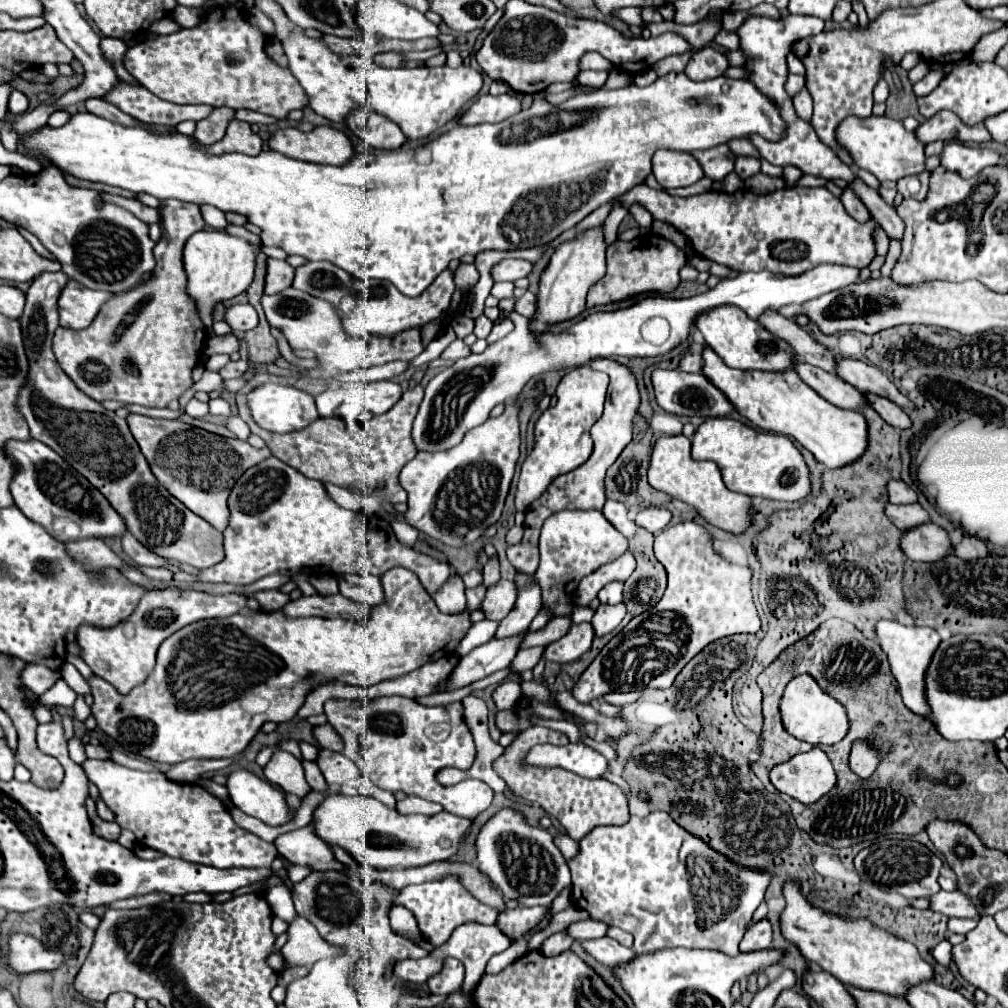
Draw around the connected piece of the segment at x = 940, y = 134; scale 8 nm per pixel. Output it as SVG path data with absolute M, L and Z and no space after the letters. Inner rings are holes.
M939 112L939 116L933 116L925 120L917 130L915 136L923 142L935 142L935 140L961 140L961 142L991 142L989 132L983 124L977 124L969 128L959 116L953 116L953 112Z

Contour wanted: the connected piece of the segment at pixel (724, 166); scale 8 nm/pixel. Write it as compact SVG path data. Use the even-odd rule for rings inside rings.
M725 144L707 148L701 152L691 152L691 154L697 158L705 176L709 176L711 180L721 180L721 176L727 176L733 170L735 156L731 154L731 150Z

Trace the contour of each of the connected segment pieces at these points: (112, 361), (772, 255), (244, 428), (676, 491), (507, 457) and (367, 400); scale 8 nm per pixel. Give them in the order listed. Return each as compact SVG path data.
M163 200L161 206L159 206L159 214L161 214L161 216L159 216L159 224L161 224L163 236L161 236L161 240L157 242L157 246L155 246L155 250L153 250L153 252L155 252L155 260L157 260L157 266L155 266L155 270L153 270L153 276L151 276L147 282L139 284L137 288L133 288L133 290L129 290L129 292L123 292L123 294L117 294L113 300L105 302L105 308L101 308L101 312L97 314L97 320L93 320L93 324L91 324L89 328L71 330L71 328L59 326L59 328L55 330L55 336L53 336L53 352L55 352L55 356L57 356L59 366L61 366L61 368L65 370L65 374L77 384L79 390L83 390L89 398L93 398L93 400L97 400L97 402L101 402L101 400L119 400L119 402L123 402L123 404L141 404L141 406L149 406L149 408L167 408L167 404L169 404L171 400L179 400L179 398L193 386L191 372L193 372L193 368L195 368L195 364L197 364L197 360L199 360L201 346L203 346L203 342L205 342L205 338L207 338L207 332L205 332L205 326L203 326L203 322L201 322L201 318L199 318L199 314L197 314L197 308L195 308L193 298L187 294L187 274L185 274L185 268L183 268L183 246L185 246L185 242L187 242L187 238L189 238L191 234L195 234L197 230L203 230L205 222L203 222L203 218L201 218L201 212L199 212L199 206L197 206L197 204L187 204L187 202L181 202L181 200Z
M639 184L633 190L625 192L623 196L617 198L617 202L625 208L629 208L631 204L641 204L645 206L651 216L655 220L667 222L671 226L675 226L681 234L685 234L695 252L719 262L731 270L737 272L775 272L775 274L785 274L785 276L799 276L803 272L809 272L813 268L817 268L819 264L847 264L847 266L855 266L855 268L863 268L871 262L871 258L875 256L875 246L873 246L873 228L877 226L875 220L871 220L869 224L861 224L857 220L853 220L839 198L835 198L827 188L783 188L765 196L757 196L749 190L737 190L733 194L727 192L717 192L717 190L709 190L697 196L689 196L689 198L677 198L677 196L669 196L661 190L653 190L647 184Z
M239 416L229 418L227 428L240 440L247 441L251 434L249 426Z
M683 434L659 438L653 446L651 466L649 466L649 484L685 504L689 504L705 522L729 532L743 534L753 524L753 506L751 498L745 494L731 492L723 480L715 462L697 462L691 458L691 440Z
M509 404L499 418L489 418L485 424L469 430L461 444L445 452L417 452L401 470L401 486L409 494L409 510L395 518L451 546L463 546L477 540L499 520L509 492L519 458L517 414L519 408Z
M365 382L361 384L361 404L371 414L387 412L401 396L397 382Z

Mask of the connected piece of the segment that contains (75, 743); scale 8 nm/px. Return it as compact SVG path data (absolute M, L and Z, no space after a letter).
M73 736L71 740L69 740L69 754L71 754L71 758L77 762L77 764L81 764L87 756L85 756L85 742L83 742L83 738L79 738L79 736Z

